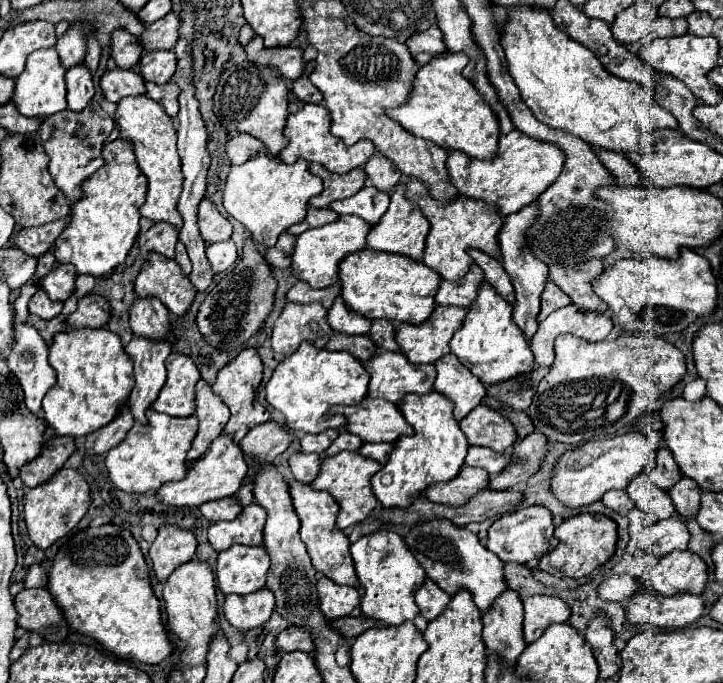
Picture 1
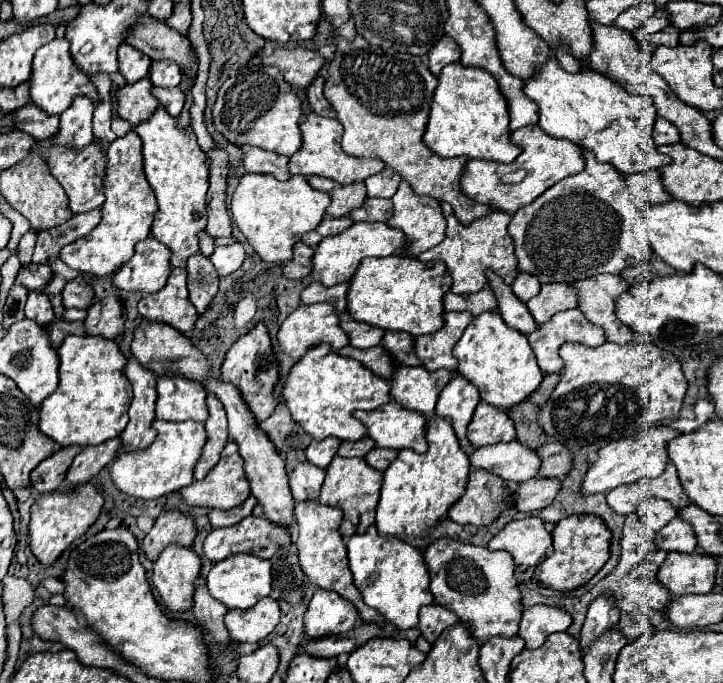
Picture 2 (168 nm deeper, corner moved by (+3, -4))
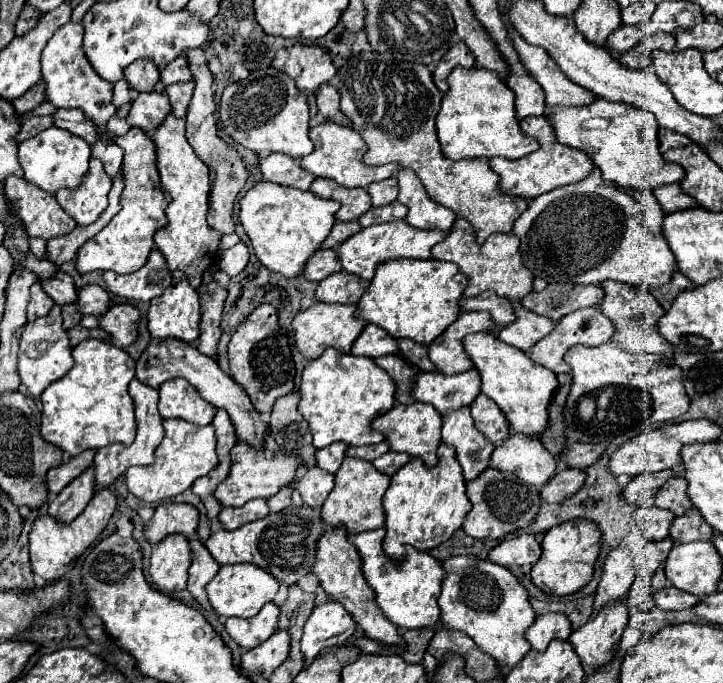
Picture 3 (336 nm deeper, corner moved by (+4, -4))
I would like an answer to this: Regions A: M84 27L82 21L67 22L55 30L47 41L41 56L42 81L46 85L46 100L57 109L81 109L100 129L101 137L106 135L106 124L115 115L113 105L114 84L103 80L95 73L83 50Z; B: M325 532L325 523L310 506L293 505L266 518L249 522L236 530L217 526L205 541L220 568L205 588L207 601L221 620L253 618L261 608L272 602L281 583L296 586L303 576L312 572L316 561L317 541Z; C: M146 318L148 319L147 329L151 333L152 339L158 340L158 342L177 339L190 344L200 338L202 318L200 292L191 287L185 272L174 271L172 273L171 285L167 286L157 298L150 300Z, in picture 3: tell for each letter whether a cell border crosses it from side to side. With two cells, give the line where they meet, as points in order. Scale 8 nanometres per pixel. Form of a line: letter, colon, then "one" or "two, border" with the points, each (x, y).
A: one
B: two, border (220, 566), (238, 562), (252, 563), (270, 573), (280, 583)
C: one

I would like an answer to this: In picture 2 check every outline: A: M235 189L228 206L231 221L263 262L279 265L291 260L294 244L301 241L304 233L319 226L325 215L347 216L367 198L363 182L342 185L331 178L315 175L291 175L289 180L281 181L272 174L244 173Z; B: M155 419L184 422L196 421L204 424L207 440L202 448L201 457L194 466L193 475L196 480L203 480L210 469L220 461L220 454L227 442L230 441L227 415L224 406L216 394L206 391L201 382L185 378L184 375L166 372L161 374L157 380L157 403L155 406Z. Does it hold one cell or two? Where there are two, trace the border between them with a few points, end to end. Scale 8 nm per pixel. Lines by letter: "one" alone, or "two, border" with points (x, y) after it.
A: two, border (307, 177), (315, 189), (329, 195), (325, 214)
B: two, border (207, 391), (204, 398), (207, 407), (207, 417), (202, 422)

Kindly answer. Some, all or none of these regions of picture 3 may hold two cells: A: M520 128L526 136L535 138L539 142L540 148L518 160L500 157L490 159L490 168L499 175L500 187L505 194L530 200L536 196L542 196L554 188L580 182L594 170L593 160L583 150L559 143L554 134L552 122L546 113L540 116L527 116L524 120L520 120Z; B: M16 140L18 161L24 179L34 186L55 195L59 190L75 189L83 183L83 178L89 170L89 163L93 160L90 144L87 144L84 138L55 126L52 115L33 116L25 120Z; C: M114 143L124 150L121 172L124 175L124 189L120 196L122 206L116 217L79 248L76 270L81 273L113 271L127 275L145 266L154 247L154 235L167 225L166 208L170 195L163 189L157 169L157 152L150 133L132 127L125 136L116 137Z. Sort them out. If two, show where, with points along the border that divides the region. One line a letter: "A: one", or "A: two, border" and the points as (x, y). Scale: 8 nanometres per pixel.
A: one
B: two, border (53, 125), (35, 134), (18, 143)
C: one

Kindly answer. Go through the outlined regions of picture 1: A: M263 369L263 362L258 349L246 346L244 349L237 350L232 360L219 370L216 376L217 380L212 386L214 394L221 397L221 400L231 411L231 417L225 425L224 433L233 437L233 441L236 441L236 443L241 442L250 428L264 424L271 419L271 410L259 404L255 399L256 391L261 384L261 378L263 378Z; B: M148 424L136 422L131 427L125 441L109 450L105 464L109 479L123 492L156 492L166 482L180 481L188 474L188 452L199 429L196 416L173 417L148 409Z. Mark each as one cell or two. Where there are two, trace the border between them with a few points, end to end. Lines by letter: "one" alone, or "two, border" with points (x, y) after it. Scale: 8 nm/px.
A: one
B: one

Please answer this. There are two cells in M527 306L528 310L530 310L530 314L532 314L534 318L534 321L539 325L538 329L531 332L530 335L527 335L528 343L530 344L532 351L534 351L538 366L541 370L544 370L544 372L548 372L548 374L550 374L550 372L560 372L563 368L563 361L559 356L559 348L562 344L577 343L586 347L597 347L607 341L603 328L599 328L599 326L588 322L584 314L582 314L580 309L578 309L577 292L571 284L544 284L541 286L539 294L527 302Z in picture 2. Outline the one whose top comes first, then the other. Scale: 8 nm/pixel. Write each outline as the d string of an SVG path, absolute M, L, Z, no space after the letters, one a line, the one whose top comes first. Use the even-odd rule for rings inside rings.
M544 284L539 294L527 302L527 306L534 321L538 325L545 324L554 314L577 308L577 292L571 284Z
M578 307L554 314L548 322L539 324L538 329L531 332L527 337L528 343L536 356L538 366L548 374L560 372L563 368L563 361L559 356L559 348L562 344L577 343L586 347L597 347L607 341L603 328L588 322Z

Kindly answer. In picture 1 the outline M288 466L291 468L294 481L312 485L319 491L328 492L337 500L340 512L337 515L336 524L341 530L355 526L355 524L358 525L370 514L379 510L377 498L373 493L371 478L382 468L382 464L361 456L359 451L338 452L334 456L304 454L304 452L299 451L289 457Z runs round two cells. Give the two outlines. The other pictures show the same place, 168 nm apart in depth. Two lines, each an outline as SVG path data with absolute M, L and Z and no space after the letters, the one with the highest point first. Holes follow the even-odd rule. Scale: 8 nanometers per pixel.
M299 451L289 457L288 466L294 481L301 482L301 484L312 485L315 478L321 471L322 456L311 453L304 454Z
M344 451L334 456L322 456L321 471L312 483L313 488L331 494L339 503L340 512L336 524L341 530L358 525L370 514L379 510L375 493L373 493L371 478L382 468L382 464L361 456L359 451Z

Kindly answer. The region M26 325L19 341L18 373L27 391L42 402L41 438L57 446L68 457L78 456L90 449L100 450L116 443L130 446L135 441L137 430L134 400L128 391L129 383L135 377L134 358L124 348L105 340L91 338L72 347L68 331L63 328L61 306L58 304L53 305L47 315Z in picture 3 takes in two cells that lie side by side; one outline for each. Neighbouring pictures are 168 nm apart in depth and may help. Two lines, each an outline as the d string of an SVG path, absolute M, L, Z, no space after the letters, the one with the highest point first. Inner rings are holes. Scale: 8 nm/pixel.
M58 304L53 305L47 315L41 316L41 318L37 318L37 320L26 325L19 341L18 373L27 391L33 397L40 398L41 393L49 385L63 378L73 368L72 346L68 331L63 328L61 306Z
M93 338L72 347L72 356L73 368L41 393L40 400L43 405L40 424L41 438L57 446L68 457L78 456L90 449L100 450L100 448L116 443L130 446L135 441L137 423L134 400L129 394L128 387L135 377L136 361L124 348L119 348L110 341Z

